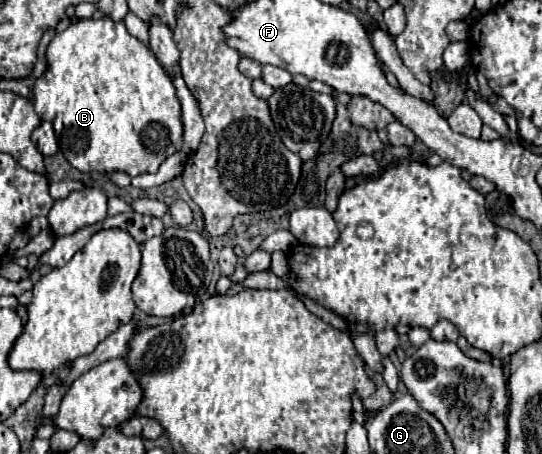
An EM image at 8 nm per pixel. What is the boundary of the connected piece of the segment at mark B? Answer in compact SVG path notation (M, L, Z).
M83 19L77 23L71 23L65 31L57 33L49 47L47 47L47 71L33 83L33 101L35 101L35 111L43 121L49 121L55 129L57 141L59 141L59 149L61 153L67 157L67 161L83 171L83 173L111 173L111 171L125 171L131 177L139 175L139 173L157 173L159 165L173 155L175 151L181 149L183 145L183 127L181 127L181 115L179 115L179 99L175 95L175 85L171 81L171 77L167 75L167 71L159 65L159 61L155 59L155 55L149 51L147 45L143 45L139 39L135 39L133 35L129 35L127 27L123 21L119 23L111 23L111 19Z

